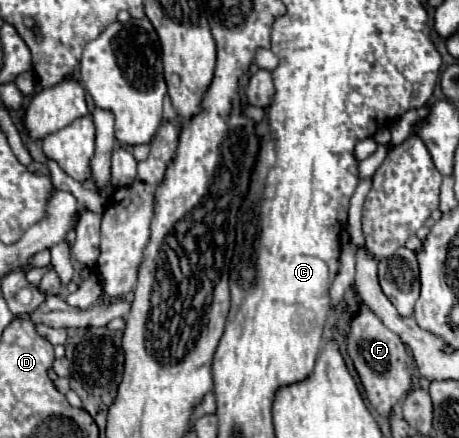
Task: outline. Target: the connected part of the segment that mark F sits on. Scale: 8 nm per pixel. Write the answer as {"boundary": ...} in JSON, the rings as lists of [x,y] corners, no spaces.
{"boundary":[[[358,299],[360,311],[350,321],[350,331],[346,335],[346,351],[354,363],[354,369],[360,375],[362,387],[366,391],[368,401],[376,407],[382,417],[388,417],[392,405],[402,401],[406,393],[412,389],[412,375],[414,375],[414,359],[410,357],[404,341],[392,333],[382,319]]]}

